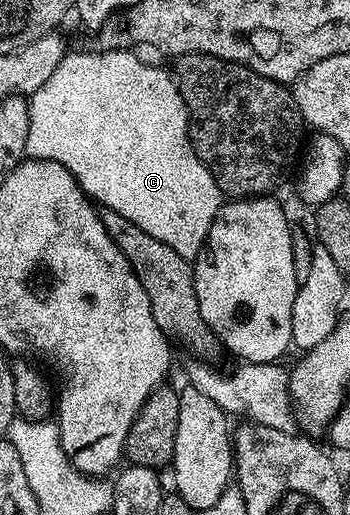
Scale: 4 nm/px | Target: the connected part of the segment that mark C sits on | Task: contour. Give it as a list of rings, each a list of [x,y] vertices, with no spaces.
[[[129,48],[120,50],[101,50],[97,54],[73,54],[66,53],[65,58],[55,68],[55,73],[47,79],[47,84],[39,88],[29,99],[29,127],[27,128],[27,144],[25,153],[29,158],[38,158],[39,160],[51,160],[63,164],[71,176],[75,176],[77,185],[89,195],[90,199],[98,207],[119,212],[119,216],[127,216],[131,224],[139,224],[147,236],[155,236],[155,240],[163,240],[167,248],[175,248],[179,256],[193,260],[197,253],[205,244],[205,238],[209,235],[211,224],[217,219],[217,213],[223,205],[223,195],[217,187],[217,181],[212,172],[197,159],[195,152],[191,148],[189,139],[189,113],[185,107],[183,96],[177,87],[176,77],[169,74],[161,66],[148,66],[141,58],[136,58],[134,51]]]

